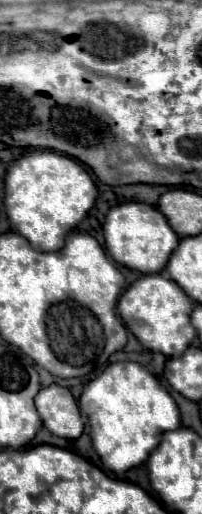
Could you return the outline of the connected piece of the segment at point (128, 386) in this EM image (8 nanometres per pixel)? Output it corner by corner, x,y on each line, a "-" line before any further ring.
133,361
111,363
99,377
89,381
79,397
79,409
89,419
93,449
101,457
101,463
115,473
123,473
147,461
161,433
181,427
173,397
149,371

